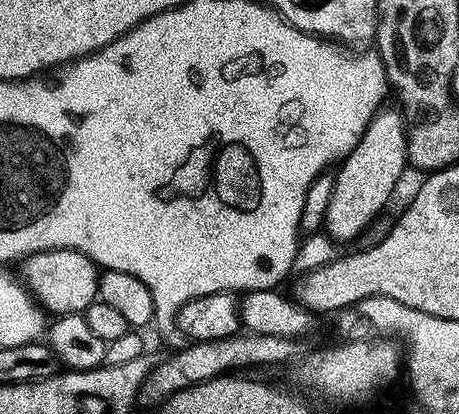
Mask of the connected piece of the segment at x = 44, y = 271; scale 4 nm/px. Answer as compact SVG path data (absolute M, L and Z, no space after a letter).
M45 250L21 259L21 281L42 310L54 316L83 313L98 298L99 267L78 250Z

